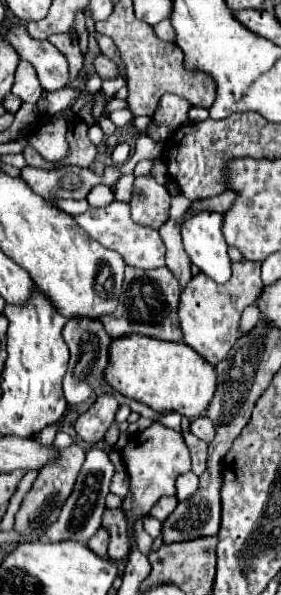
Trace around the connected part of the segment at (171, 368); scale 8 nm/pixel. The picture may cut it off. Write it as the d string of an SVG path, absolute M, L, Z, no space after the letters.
M125 335L111 343L105 381L113 391L141 401L157 413L179 413L189 419L197 419L207 411L217 389L215 365L205 363L189 345L141 335Z

